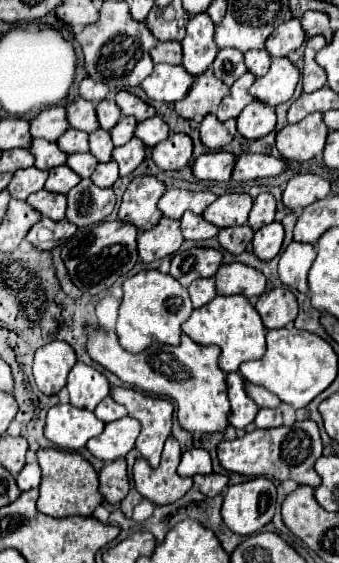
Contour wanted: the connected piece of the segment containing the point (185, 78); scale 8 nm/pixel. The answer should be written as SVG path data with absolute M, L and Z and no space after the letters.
M156 64L154 72L142 82L142 88L150 100L170 104L170 102L182 100L188 94L192 82L194 82L194 78L182 66Z

